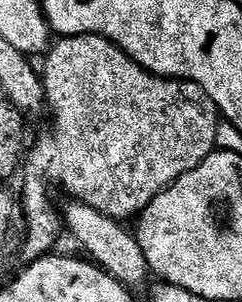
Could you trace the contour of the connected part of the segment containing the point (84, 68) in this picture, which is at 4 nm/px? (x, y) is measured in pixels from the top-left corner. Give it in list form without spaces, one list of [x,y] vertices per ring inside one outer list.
[[[70,35],[61,38],[47,52],[44,61],[44,67],[42,66],[44,98],[50,115],[52,111],[52,128],[37,141],[36,148],[33,151],[31,148],[30,154],[27,156],[26,162],[22,167],[22,176],[24,175],[22,219],[23,222],[24,219],[28,222],[28,232],[24,235],[24,255],[26,257],[25,260],[28,261],[40,259],[44,255],[49,254],[55,248],[52,246],[55,245],[60,231],[62,235],[62,219],[58,214],[58,207],[56,211],[55,205],[52,204],[52,195],[48,192],[48,183],[61,183],[66,190],[72,191],[71,198],[73,200],[90,205],[102,212],[103,215],[110,216],[111,219],[128,221],[131,215],[133,218],[139,216],[140,212],[145,211],[150,205],[150,201],[154,201],[154,197],[161,195],[175,179],[181,179],[183,175],[190,173],[198,165],[202,165],[202,161],[206,161],[206,157],[217,150],[216,128],[222,122],[222,116],[216,103],[197,83],[189,83],[186,79],[164,79],[160,75],[151,75],[149,71],[142,69],[142,65],[135,63],[123,49],[118,45],[114,45],[110,40],[103,39],[101,35]]]

